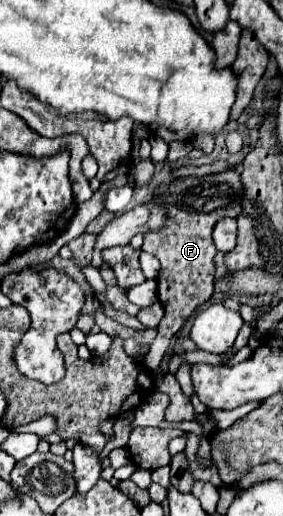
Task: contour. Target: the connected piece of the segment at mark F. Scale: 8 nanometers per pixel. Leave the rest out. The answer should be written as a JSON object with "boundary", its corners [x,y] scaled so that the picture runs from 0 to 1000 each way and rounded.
{"boundary":[[[802,328],[781,335],[746,335],[717,343],[647,343],[611,355],[576,355],[548,366],[527,390],[576,390],[590,401],[590,432],[555,444],[512,452],[505,486],[548,494],[569,506],[562,533],[562,583],[583,595],[583,614],[569,618],[555,641],[562,649],[534,665],[530,678],[509,692],[516,713],[555,715],[597,672],[604,653],[647,634],[654,618],[689,603],[696,591],[717,591],[753,572],[760,548],[760,510],[753,510],[753,440],[788,421],[845,421],[859,355],[830,328]]]}

